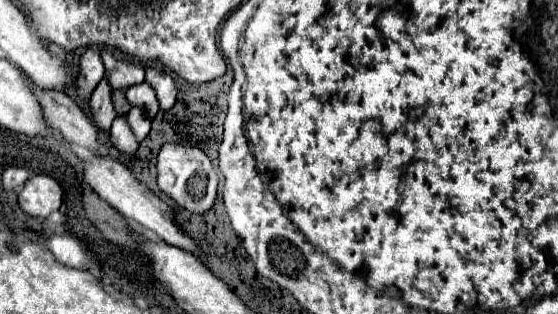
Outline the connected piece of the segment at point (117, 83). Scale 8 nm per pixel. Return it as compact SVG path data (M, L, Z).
M103 48L101 60L105 64L105 78L109 80L109 86L113 90L127 90L127 88L143 82L143 76L145 76L143 66L123 60L113 50Z

